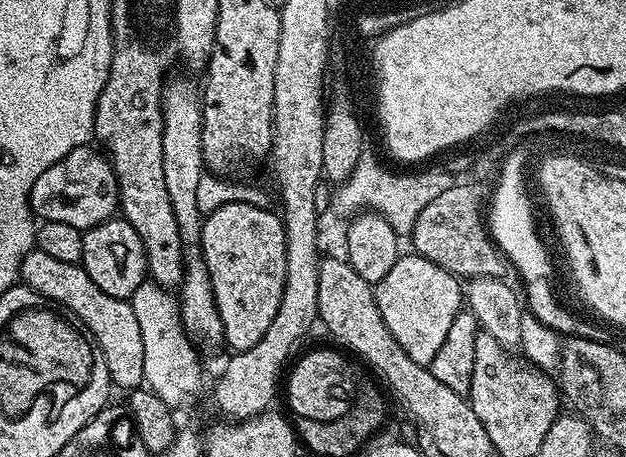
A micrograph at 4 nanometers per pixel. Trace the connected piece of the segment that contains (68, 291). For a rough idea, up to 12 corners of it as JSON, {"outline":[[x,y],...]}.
{"outline":[[36,247],[19,281],[91,331],[109,380],[144,382],[143,335],[126,298]]}

